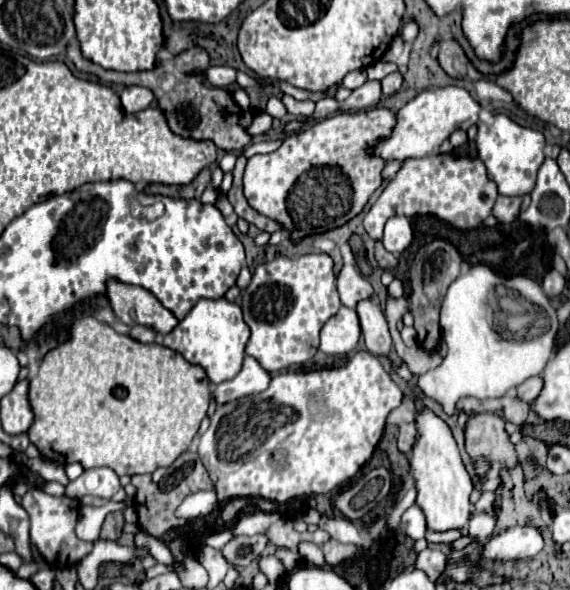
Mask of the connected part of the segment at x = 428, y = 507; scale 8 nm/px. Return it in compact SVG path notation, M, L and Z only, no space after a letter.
M418 411L416 425L420 431L420 439L412 449L412 469L414 469L416 487L418 487L416 503L422 507L426 515L428 529L446 531L454 527L466 527L466 523L470 521L468 497L474 487L462 463L462 457L450 433L450 427L430 411Z

